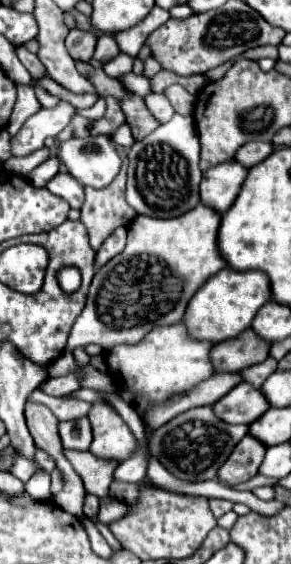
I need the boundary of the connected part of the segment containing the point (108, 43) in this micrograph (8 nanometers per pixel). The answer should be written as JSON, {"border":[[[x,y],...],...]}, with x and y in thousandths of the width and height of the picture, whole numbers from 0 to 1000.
{"border":[[[371,62],[337,66],[337,80],[330,80],[323,105],[351,108],[351,112],[371,112],[371,108],[392,105],[405,94],[412,94],[412,83],[405,83],[405,76],[392,73],[392,66],[371,66]]]}

